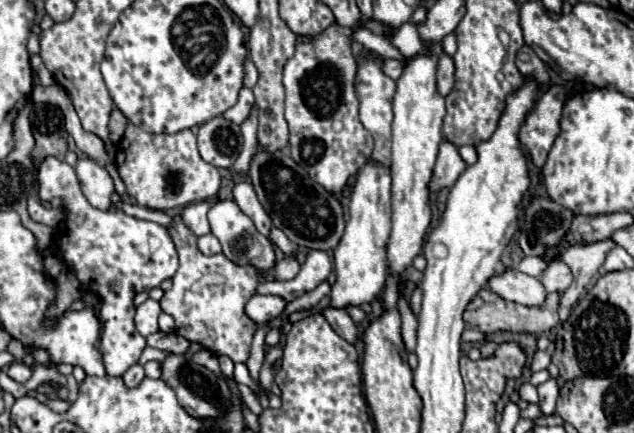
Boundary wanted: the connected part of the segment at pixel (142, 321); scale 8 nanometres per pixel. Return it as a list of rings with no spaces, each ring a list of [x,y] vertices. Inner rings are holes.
[[[146,299],[142,305],[136,307],[136,317],[134,317],[134,323],[136,323],[136,329],[140,335],[150,335],[150,333],[156,333],[160,331],[158,329],[158,315],[162,313],[158,301],[154,299]]]

